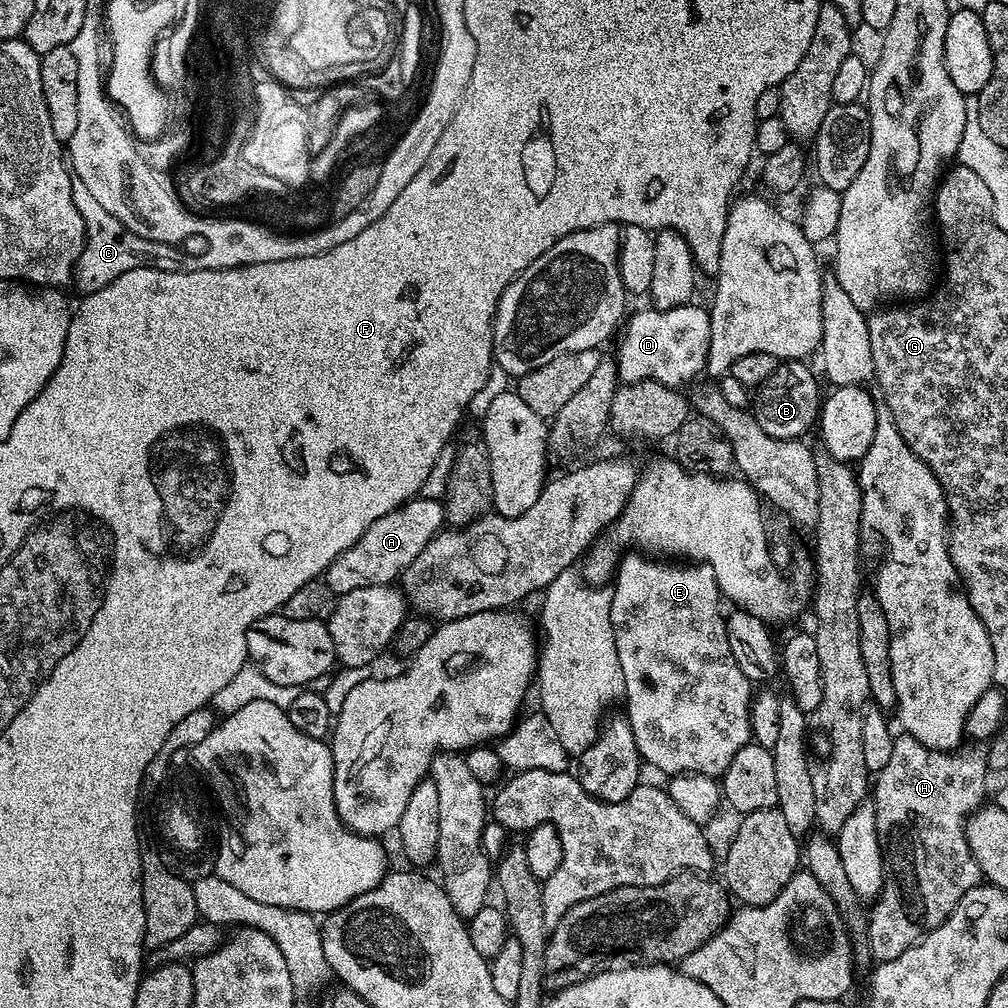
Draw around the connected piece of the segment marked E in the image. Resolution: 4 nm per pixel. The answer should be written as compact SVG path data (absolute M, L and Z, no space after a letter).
M629 551L629 556L619 561L614 573L614 583L611 585L612 601L610 602L610 622L614 626L614 646L618 646L618 662L622 666L622 678L624 679L623 703L628 703L626 715L630 726L634 730L634 742L640 751L640 759L645 765L657 768L665 772L665 777L671 778L684 773L694 775L706 775L715 778L723 777L724 772L730 766L734 754L742 750L752 739L751 708L754 697L753 681L742 674L742 666L734 662L734 653L730 651L730 638L728 637L728 625L726 623L725 609L720 609L722 597L718 578L714 578L714 570L710 570L708 564L699 562L665 562L660 558L653 558L639 551Z

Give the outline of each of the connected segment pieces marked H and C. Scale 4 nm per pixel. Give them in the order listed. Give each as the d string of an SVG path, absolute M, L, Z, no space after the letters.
M900 734L894 739L894 750L886 766L875 773L870 803L874 806L878 822L878 846L884 859L884 885L868 912L866 943L873 961L885 964L898 958L898 954L919 942L926 933L942 926L960 899L981 883L980 867L970 854L964 823L985 803L984 791L990 778L988 749L981 746L977 752L964 751L939 752L922 746L918 738Z
M73 179L72 193L74 194L74 206L78 206L78 214L82 214L84 223L84 249L76 263L74 273L75 287L81 288L81 293L87 294L102 290L102 286L110 286L114 278L122 278L126 270L135 268L153 268L154 270L166 270L167 272L193 272L194 270L210 270L208 264L226 264L228 260L220 260L220 248L211 248L197 257L185 253L180 246L167 244L166 242L151 241L150 238L142 238L134 234L110 210L106 210L90 189L81 180Z

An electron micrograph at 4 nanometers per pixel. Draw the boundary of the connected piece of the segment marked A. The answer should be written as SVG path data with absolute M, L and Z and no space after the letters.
M425 498L408 500L400 508L395 508L390 514L378 518L378 522L374 522L370 530L366 530L366 534L362 534L362 538L354 542L354 546L350 546L345 552L338 554L338 558L334 558L326 573L326 583L337 597L344 596L350 590L362 590L362 586L391 585L410 566L410 562L414 562L414 558L418 558L418 554L426 550L426 546L437 532L445 527L445 524L445 505L440 500Z

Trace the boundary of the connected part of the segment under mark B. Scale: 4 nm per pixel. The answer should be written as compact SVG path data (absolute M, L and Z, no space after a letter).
M800 360L777 363L774 374L770 374L770 378L766 378L766 382L755 389L756 401L750 405L750 411L766 434L783 440L798 440L807 437L811 428L813 431L820 415L822 391L815 374L806 365Z

